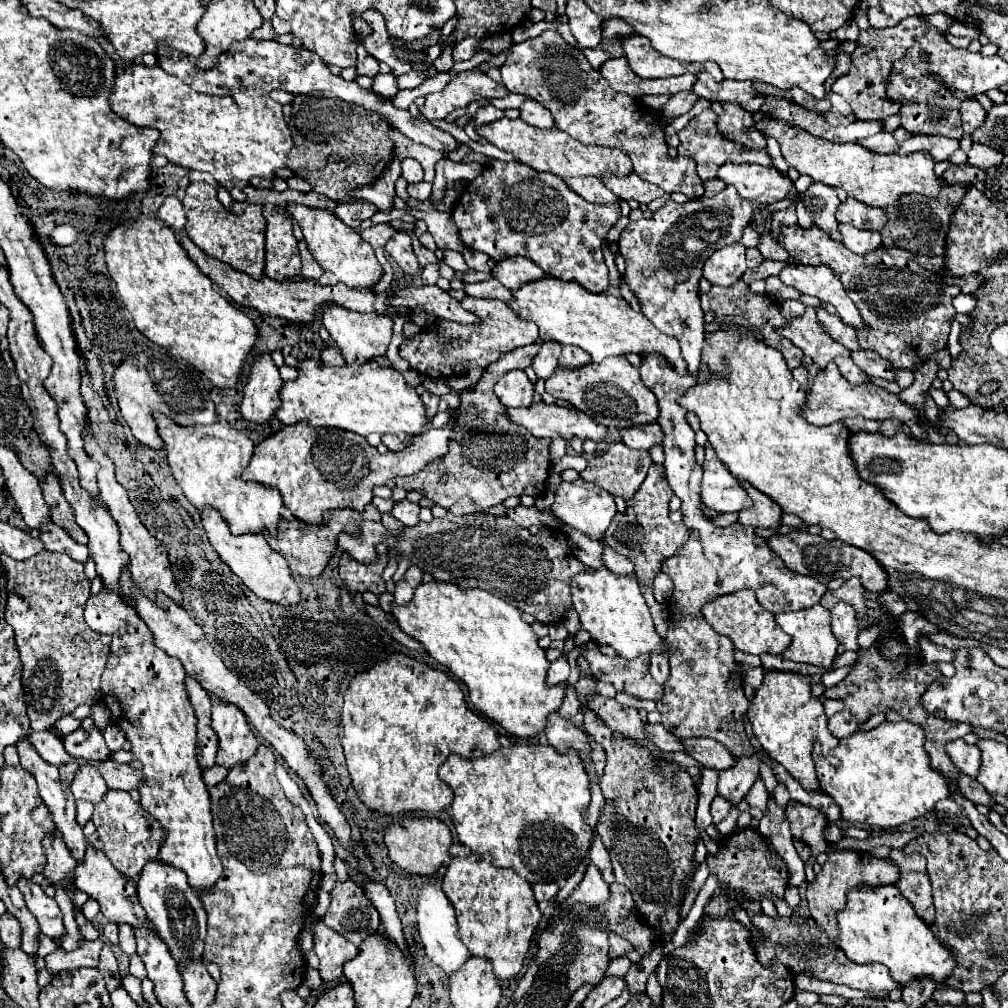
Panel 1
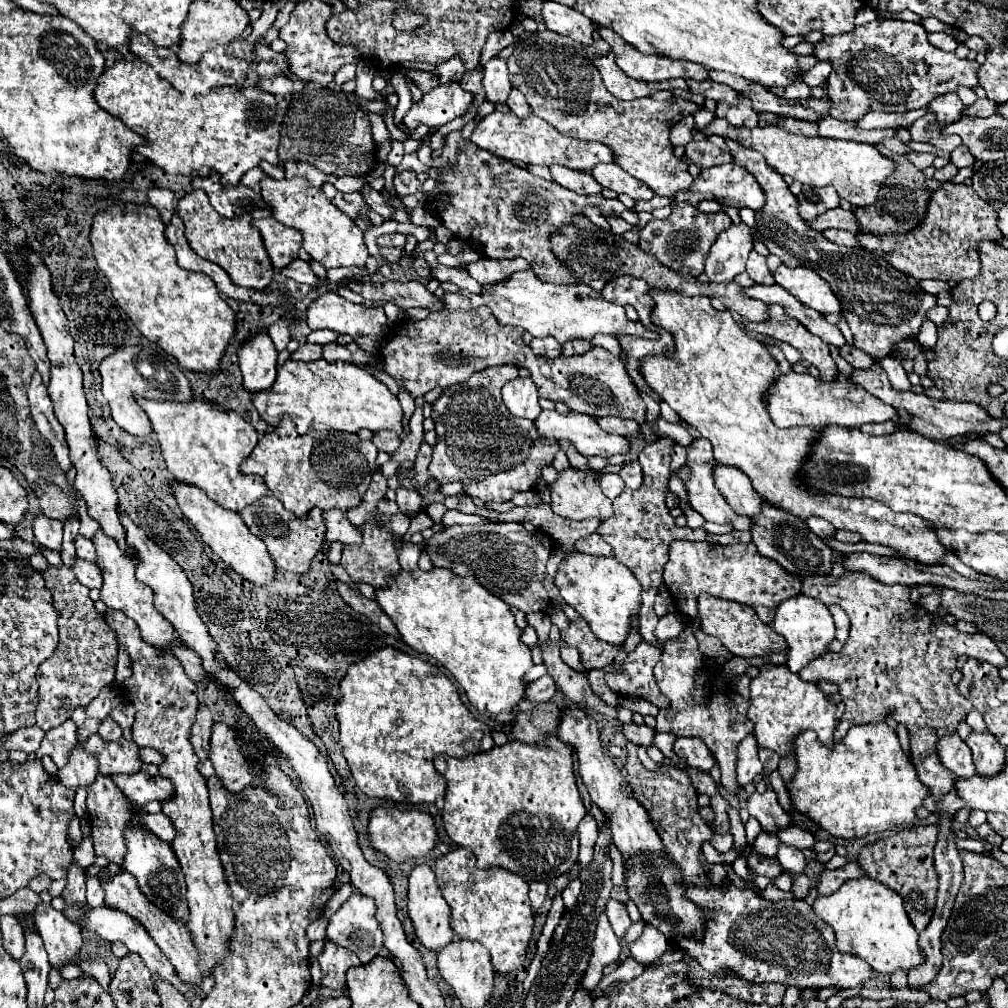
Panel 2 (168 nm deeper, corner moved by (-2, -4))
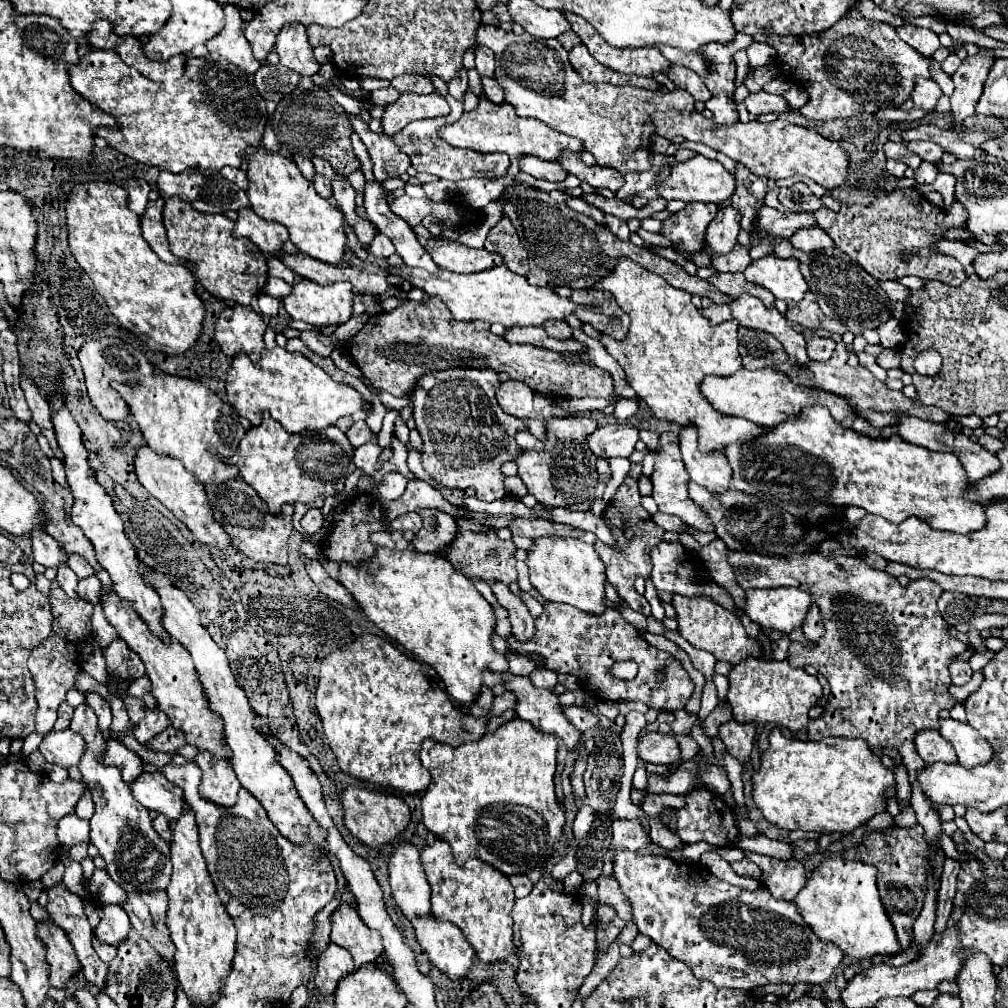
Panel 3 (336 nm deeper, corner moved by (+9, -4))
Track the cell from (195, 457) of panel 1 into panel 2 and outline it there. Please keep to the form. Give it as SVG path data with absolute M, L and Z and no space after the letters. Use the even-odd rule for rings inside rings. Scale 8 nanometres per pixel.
M136 395L136 401L146 411L152 423L152 429L162 449L166 469L178 481L192 483L204 489L212 501L232 511L238 511L248 503L254 503L256 499L266 495L268 487L258 475L244 475L238 469L240 461L244 461L258 443L256 429L248 421L244 421L238 413L226 411L218 403L204 399L190 399L178 403L162 399L144 399Z

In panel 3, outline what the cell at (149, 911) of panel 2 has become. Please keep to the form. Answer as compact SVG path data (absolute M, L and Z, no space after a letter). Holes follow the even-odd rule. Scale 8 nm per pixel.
M157 891L151 895L137 895L129 893L123 909L127 911L133 929L147 939L147 943L163 957L173 959L175 947L171 943L169 929L165 927L165 913L167 913L167 893Z

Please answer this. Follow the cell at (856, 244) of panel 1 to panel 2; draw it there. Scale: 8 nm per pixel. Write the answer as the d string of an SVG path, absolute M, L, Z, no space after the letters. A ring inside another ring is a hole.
M828 229L828 231L824 231L822 235L824 235L828 241L836 243L836 245L844 245L844 247L850 247L850 249L854 249L854 247L860 247L860 243L858 243L856 235L854 235L854 233L850 233L850 231Z

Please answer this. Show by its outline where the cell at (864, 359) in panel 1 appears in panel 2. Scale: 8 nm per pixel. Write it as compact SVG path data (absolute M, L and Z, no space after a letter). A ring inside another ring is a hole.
M842 345L840 347L840 355L854 367L854 369L864 369L864 367L868 367L874 359L872 357L868 357L866 353L862 353L860 349L852 349L850 345Z

